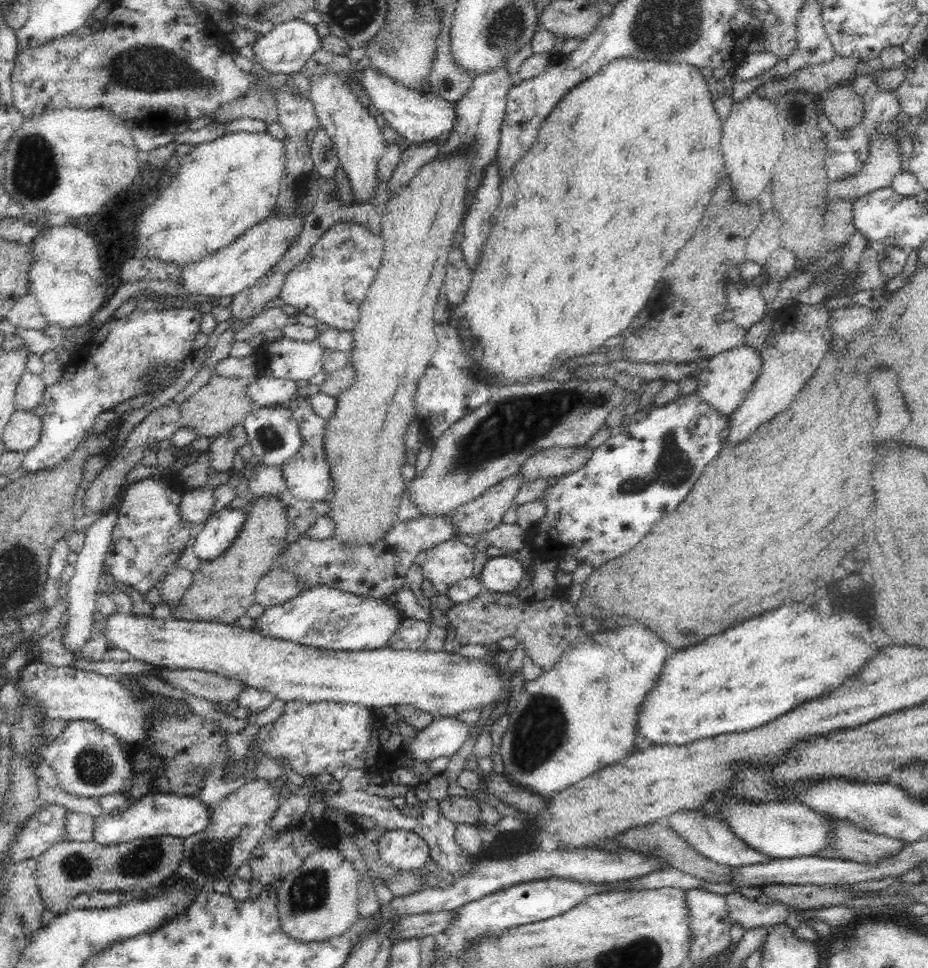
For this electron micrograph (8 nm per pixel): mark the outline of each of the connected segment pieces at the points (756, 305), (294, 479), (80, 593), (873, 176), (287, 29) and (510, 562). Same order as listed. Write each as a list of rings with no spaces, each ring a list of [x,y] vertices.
[[[724,282],[724,294],[730,309],[730,321],[748,329],[766,316],[767,301],[752,285]]]
[[[296,396],[292,400],[283,402],[281,406],[291,410],[292,418],[300,427],[302,447],[294,454],[294,458],[282,466],[282,472],[290,494],[299,500],[301,506],[308,505],[318,500],[324,501],[328,494],[332,494],[332,479],[330,479],[330,461],[324,453],[324,434],[327,420],[320,418],[315,412],[308,398]]]
[[[116,500],[109,510],[102,513],[102,516],[93,522],[85,532],[83,548],[78,553],[75,566],[75,573],[67,582],[67,614],[69,619],[66,624],[66,633],[63,636],[63,646],[72,654],[78,652],[86,641],[90,639],[92,630],[92,614],[96,611],[96,596],[98,596],[98,581],[104,570],[105,554],[108,552],[108,545],[111,541],[111,534],[118,520],[119,500]]]
[[[888,133],[873,134],[864,168],[846,180],[830,181],[830,186],[826,190],[826,203],[841,199],[856,201],[870,192],[890,187],[895,176],[901,173],[900,143],[888,137]]]
[[[299,18],[275,24],[270,32],[259,35],[253,44],[254,58],[258,65],[262,65],[272,74],[292,75],[303,71],[306,60],[321,48],[322,34],[316,30],[315,25],[310,25]]]
[[[502,555],[491,557],[478,576],[488,591],[512,593],[524,578],[524,567],[520,560]]]

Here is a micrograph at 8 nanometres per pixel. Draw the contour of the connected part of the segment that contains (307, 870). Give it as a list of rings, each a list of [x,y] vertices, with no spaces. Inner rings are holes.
[[[336,846],[310,854],[277,885],[278,914],[282,930],[298,942],[324,942],[344,934],[359,916],[357,884],[362,877]]]

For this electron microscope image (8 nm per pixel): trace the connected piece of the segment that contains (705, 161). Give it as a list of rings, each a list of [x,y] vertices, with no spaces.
[[[619,58],[618,60],[609,62],[607,65],[604,65],[603,69],[600,69],[596,74],[593,74],[590,78],[579,82],[568,94],[565,94],[558,104],[552,109],[552,112],[549,112],[549,115],[544,120],[540,132],[538,132],[538,138],[536,142],[532,144],[532,148],[528,150],[528,154],[524,154],[524,158],[520,158],[512,170],[512,174],[506,178],[506,182],[502,182],[501,196],[500,200],[500,214],[492,226],[492,232],[484,244],[484,248],[480,250],[480,258],[478,258],[478,266],[474,268],[471,282],[470,290],[468,294],[465,294],[465,300],[456,306],[451,306],[452,318],[456,319],[456,330],[460,335],[460,339],[464,342],[464,349],[468,351],[468,356],[472,357],[474,364],[483,368],[485,373],[487,372],[488,377],[494,375],[494,377],[502,377],[506,379],[506,384],[524,383],[524,382],[533,382],[536,380],[542,380],[541,377],[544,374],[548,374],[550,371],[562,368],[563,364],[569,358],[574,358],[574,356],[582,356],[583,354],[596,354],[596,350],[599,346],[604,346],[604,342],[612,336],[625,335],[630,331],[630,323],[638,313],[646,306],[648,300],[651,298],[651,292],[656,288],[656,284],[662,280],[662,274],[664,274],[664,268],[676,258],[678,250],[684,248],[684,244],[688,242],[688,238],[694,234],[696,226],[700,224],[702,220],[702,214],[722,178],[722,168],[724,168],[724,158],[722,156],[722,151],[720,151],[720,140],[722,135],[722,120],[720,116],[716,113],[714,109],[714,97],[710,92],[708,83],[704,79],[702,72],[699,68],[692,66],[688,63],[675,63],[668,61],[658,61],[656,59],[650,60],[640,60],[636,58]]]

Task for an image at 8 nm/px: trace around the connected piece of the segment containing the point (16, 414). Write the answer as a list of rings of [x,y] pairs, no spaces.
[[[15,410],[3,430],[1,439],[6,451],[26,454],[37,446],[41,430],[40,413]]]

